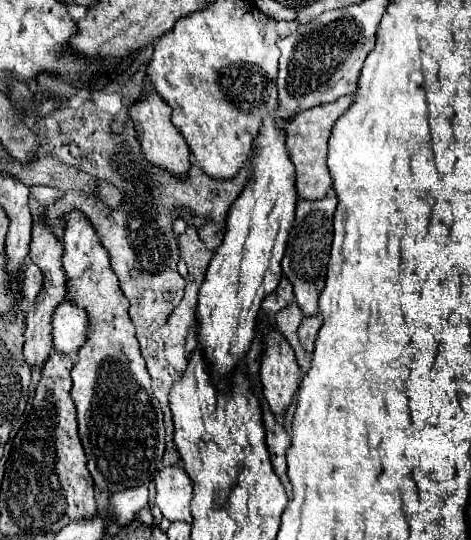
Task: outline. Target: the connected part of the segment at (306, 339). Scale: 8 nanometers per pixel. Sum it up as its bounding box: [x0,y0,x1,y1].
[299,312,323,352]

